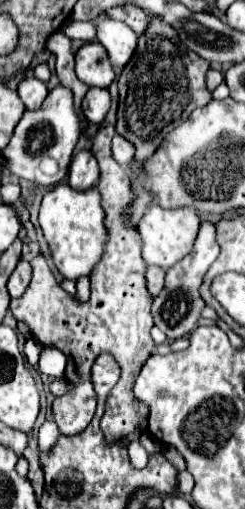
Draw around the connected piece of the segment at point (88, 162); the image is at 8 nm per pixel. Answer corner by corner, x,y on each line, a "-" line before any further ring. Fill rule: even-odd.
82,149
72,157
70,163
70,173
68,173
68,183
78,189
90,189
98,181
98,163
96,157
92,155
90,149

